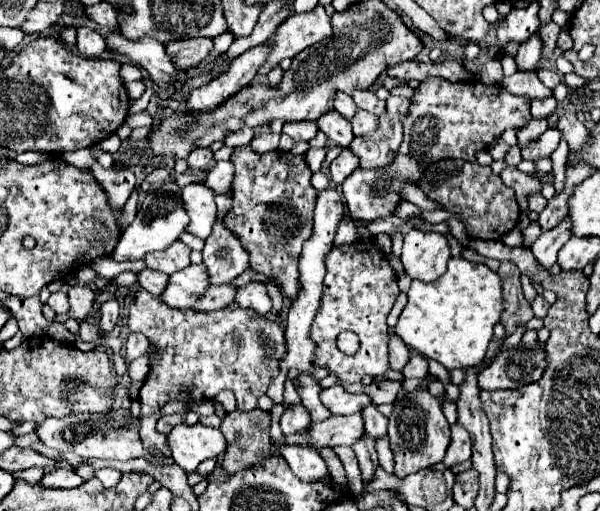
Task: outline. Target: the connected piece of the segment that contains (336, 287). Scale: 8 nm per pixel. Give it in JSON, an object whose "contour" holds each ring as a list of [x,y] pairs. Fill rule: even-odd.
{"contour":[[[356,241],[350,245],[334,247],[326,257],[326,277],[324,277],[324,295],[316,319],[312,323],[312,339],[316,341],[316,359],[318,367],[330,369],[338,375],[338,381],[360,381],[364,375],[384,375],[390,371],[388,363],[388,325],[386,317],[394,307],[394,301],[400,293],[396,273],[388,265],[382,249],[374,241]],[[342,331],[354,331],[360,337],[360,349],[354,357],[344,355],[336,347],[336,337]]]}

